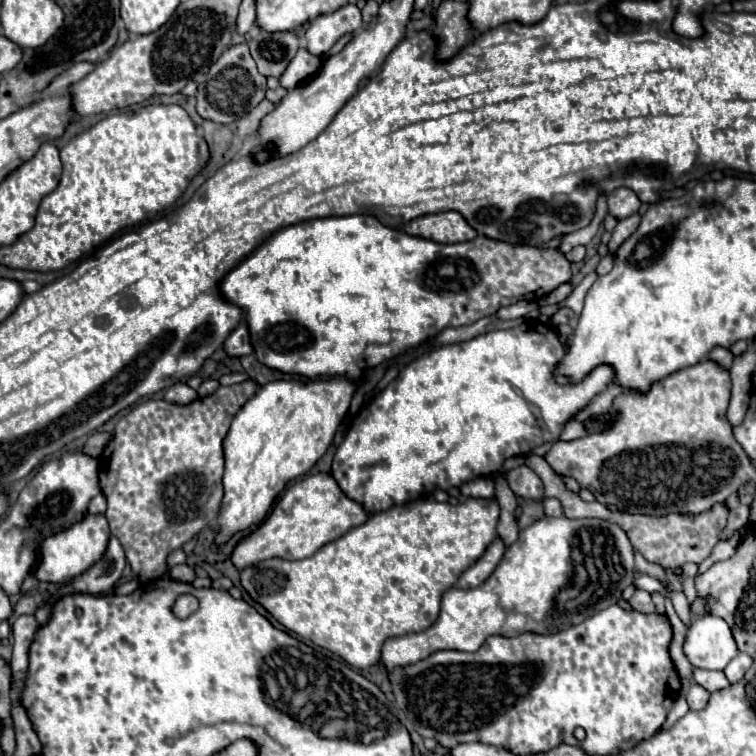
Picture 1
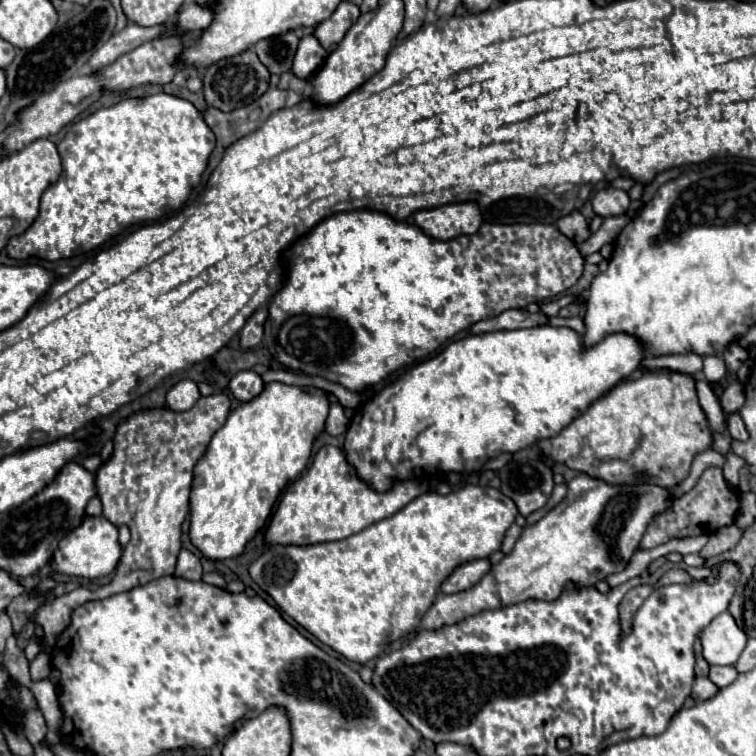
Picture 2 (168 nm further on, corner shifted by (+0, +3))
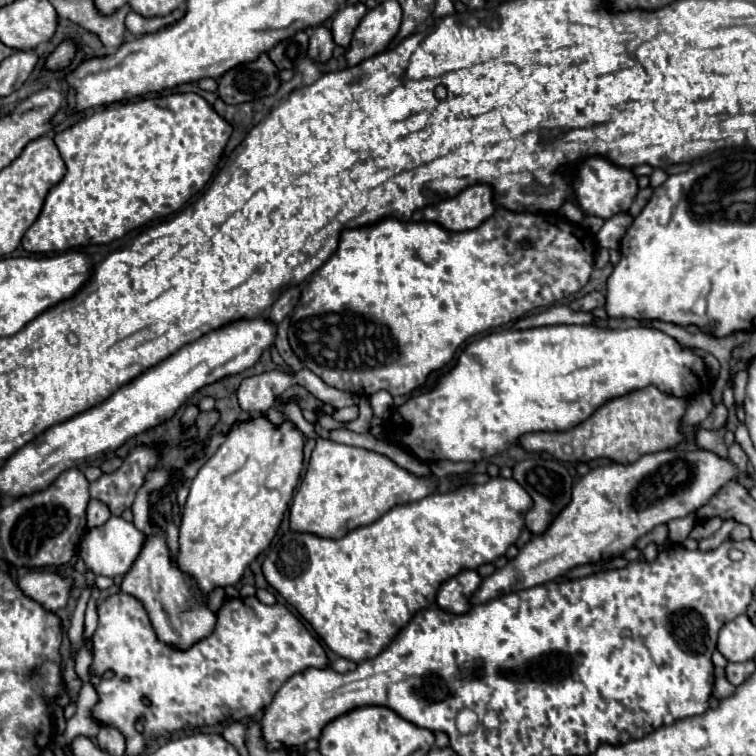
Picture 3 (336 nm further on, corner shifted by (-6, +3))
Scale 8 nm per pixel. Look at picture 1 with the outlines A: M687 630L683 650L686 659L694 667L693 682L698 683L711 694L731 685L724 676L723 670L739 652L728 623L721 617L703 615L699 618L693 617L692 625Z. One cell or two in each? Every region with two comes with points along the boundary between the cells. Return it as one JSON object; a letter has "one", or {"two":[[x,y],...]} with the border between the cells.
{"A":{"two":[[694,668],[708,668],[722,670]]}}

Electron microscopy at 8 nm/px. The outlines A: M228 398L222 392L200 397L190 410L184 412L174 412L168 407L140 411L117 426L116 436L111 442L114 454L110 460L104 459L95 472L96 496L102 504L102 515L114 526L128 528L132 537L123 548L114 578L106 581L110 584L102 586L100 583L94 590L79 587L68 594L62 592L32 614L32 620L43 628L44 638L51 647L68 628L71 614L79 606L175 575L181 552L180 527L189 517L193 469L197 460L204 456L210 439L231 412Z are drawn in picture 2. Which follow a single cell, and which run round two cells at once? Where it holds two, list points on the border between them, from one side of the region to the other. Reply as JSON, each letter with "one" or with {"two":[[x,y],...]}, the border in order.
{"A":"one"}

